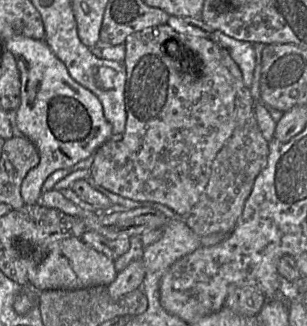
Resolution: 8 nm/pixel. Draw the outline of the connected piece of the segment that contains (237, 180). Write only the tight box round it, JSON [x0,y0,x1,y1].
[183,50,269,237]

